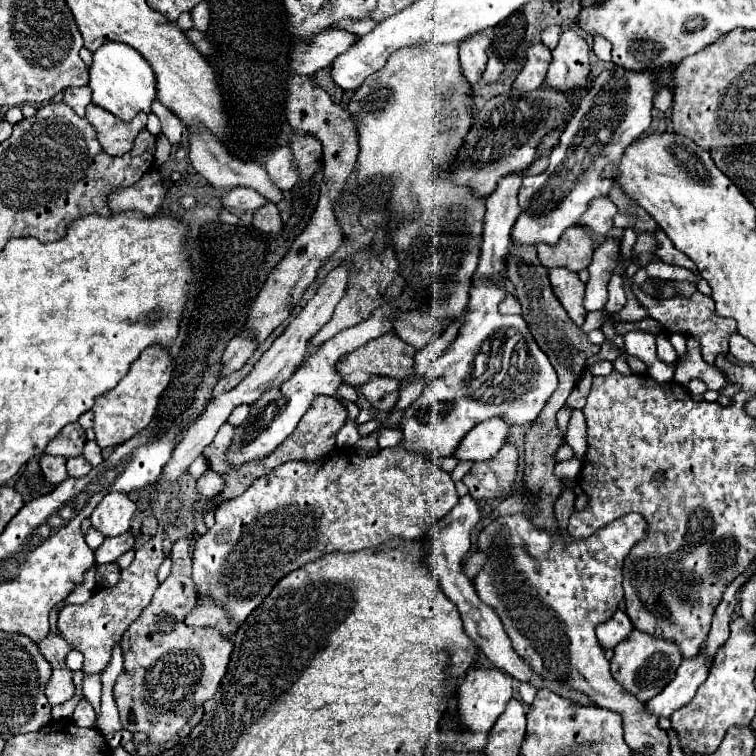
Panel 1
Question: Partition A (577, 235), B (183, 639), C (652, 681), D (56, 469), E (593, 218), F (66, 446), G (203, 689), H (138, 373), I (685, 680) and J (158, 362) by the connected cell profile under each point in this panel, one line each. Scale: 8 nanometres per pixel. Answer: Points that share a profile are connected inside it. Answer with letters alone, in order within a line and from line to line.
A
B G
C
D
E
F
H J
I

